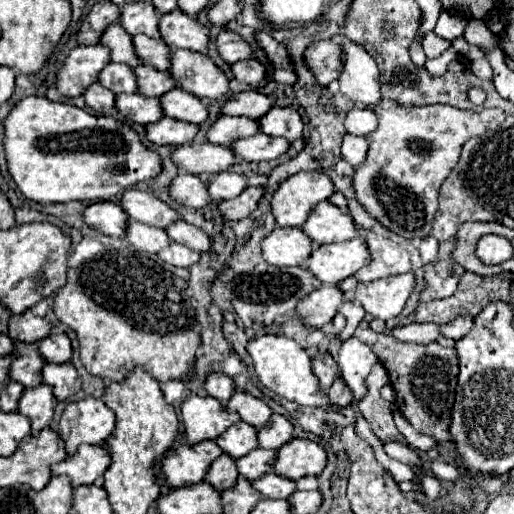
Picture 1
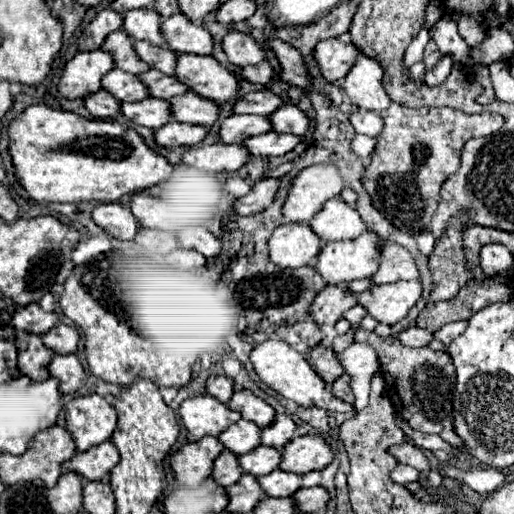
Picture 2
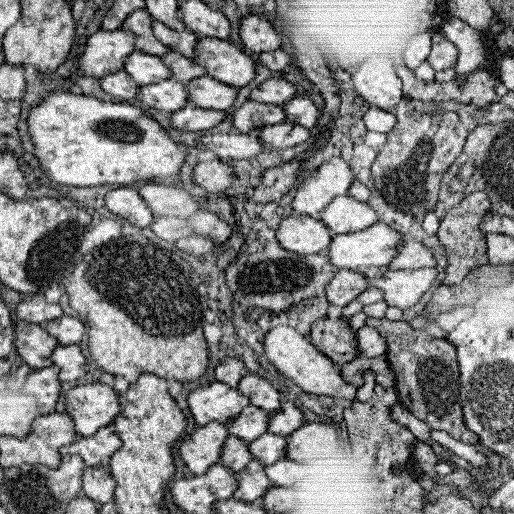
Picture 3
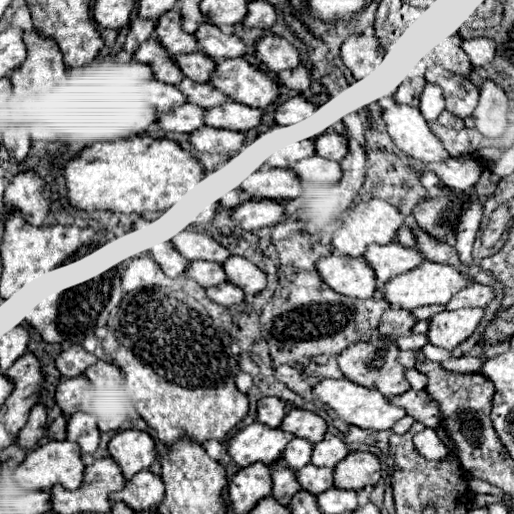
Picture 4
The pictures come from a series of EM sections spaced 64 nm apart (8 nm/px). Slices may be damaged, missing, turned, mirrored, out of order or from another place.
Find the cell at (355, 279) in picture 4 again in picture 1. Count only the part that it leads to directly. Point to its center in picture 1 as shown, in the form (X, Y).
(282, 248)

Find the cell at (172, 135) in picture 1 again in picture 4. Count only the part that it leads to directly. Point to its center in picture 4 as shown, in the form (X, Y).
(206, 139)

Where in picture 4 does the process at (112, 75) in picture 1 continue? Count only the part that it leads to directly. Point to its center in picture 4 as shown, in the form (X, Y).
(164, 97)

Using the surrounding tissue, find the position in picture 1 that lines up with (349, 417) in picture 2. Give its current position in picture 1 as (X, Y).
(350, 417)

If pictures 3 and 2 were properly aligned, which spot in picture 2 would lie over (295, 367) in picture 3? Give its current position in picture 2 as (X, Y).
(291, 382)

